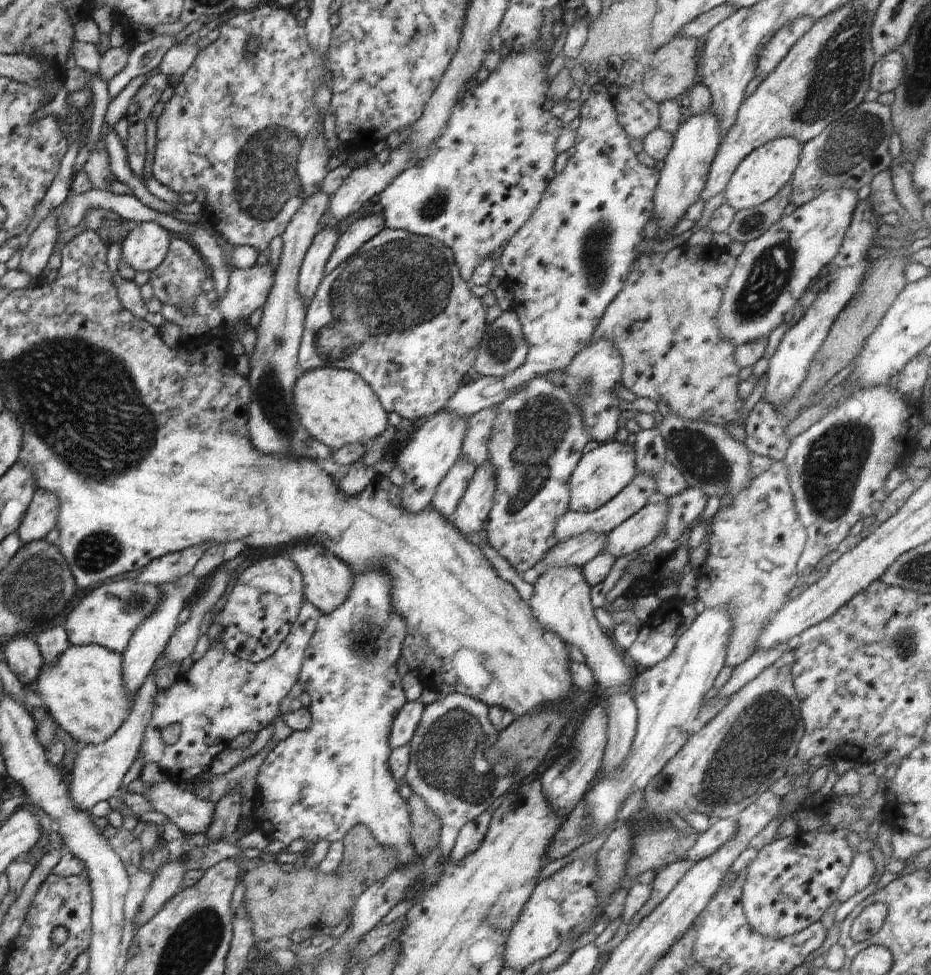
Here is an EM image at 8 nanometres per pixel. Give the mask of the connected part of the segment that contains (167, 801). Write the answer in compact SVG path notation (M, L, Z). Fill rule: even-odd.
M171 777L151 785L152 788L143 795L154 810L162 812L168 821L174 822L186 835L199 832L206 834L215 813L213 801L197 798L194 793L178 789Z

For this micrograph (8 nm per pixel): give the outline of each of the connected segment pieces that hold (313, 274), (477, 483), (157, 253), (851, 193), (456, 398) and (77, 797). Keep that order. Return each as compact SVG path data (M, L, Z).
M338 226L324 227L316 234L310 248L304 255L297 287L306 306L314 296L319 282L322 282L326 275L323 270L339 239L339 231Z
M486 459L475 470L455 510L456 519L453 526L463 534L463 537L472 532L477 533L481 529L493 505L495 490L494 465L490 459Z
M157 222L138 223L123 240L121 258L135 271L150 273L164 262L172 235Z
M842 187L824 191L806 204L796 207L788 216L782 215L762 236L744 244L717 314L720 334L728 342L736 348L764 337L768 340L771 332L783 324L784 316L794 308L806 288L819 277L820 270L838 254L858 203L857 191L854 189Z
M599 83L594 85L579 112L580 126L574 144L576 152L568 159L564 170L549 181L536 210L505 244L500 257L507 274L505 285L514 295L510 306L518 315L529 342L526 362L502 378L482 375L478 380L462 385L442 411L468 418L481 410L497 407L513 390L533 378L564 370L574 355L591 341L606 307L623 289L627 274L638 258L635 246L642 242L645 224L653 216L653 196L660 171L642 164L630 148L629 134L618 124L606 87Z
M149 674L137 690L133 709L126 722L101 745L87 745L74 740L48 712L49 718L54 725L54 735L64 743L64 747L68 751L73 752L72 783L69 793L80 810L90 811L98 802L109 800L111 796L118 794L126 772L128 772L139 754L139 746L142 742L144 729L150 722L153 713L153 700L157 690L158 686L154 682L154 677Z

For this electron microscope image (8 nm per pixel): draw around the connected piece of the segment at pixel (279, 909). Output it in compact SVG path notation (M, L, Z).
M366 825L353 826L341 841L343 857L334 872L324 874L308 867L284 872L280 864L266 858L262 866L241 877L246 885L242 904L251 916L257 940L289 937L295 930L306 927L320 930L325 926L337 926L353 909L354 900L397 866L398 853L380 845Z

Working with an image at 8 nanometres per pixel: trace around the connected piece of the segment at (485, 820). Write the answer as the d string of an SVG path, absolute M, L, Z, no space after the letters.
M484 811L480 816L462 826L456 837L454 848L446 861L448 863L457 863L467 857L467 854L474 852L482 844L483 838L486 836L490 819L490 812Z

